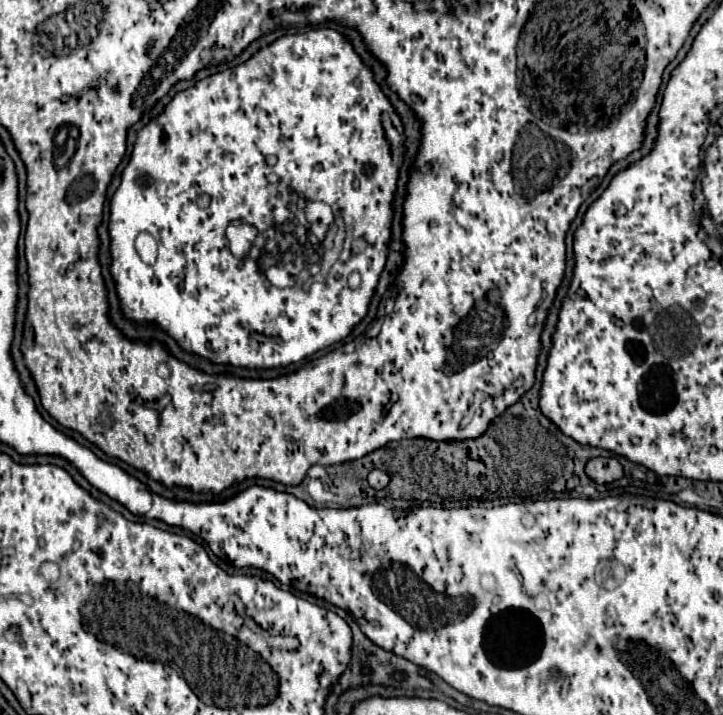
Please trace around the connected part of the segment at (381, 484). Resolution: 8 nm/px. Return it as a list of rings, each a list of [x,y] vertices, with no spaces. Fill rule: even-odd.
[[[373,470],[367,480],[369,480],[369,486],[375,488],[375,490],[383,490],[389,484],[389,476],[385,472],[381,472],[381,470]]]

